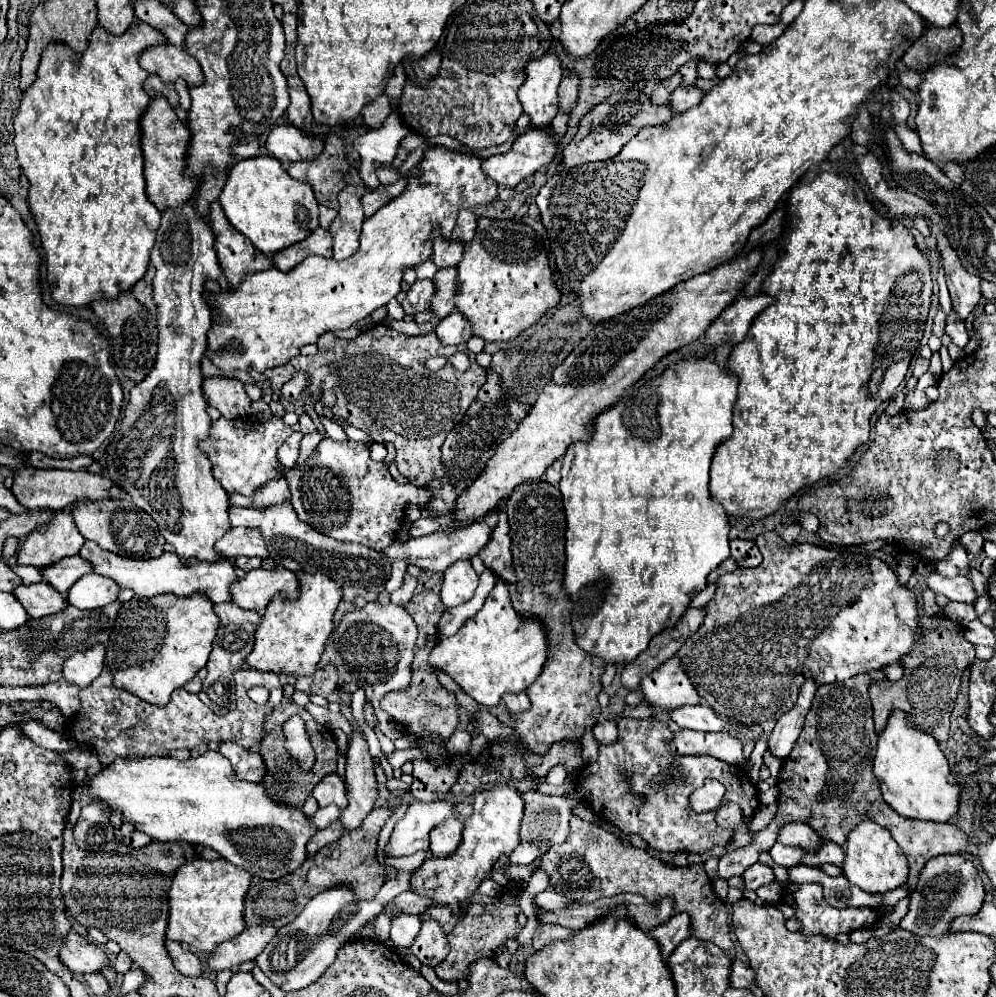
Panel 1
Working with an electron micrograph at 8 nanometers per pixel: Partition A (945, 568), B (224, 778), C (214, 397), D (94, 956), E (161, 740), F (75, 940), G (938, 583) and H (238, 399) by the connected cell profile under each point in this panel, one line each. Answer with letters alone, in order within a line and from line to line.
A
B
C H
D F
E
G

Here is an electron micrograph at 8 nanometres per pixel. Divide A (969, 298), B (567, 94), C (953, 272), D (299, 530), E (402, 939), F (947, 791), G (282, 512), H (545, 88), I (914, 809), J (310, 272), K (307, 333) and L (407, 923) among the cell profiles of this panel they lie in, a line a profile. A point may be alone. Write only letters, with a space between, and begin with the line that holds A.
A C
B
D G
E L
F I
H
J K

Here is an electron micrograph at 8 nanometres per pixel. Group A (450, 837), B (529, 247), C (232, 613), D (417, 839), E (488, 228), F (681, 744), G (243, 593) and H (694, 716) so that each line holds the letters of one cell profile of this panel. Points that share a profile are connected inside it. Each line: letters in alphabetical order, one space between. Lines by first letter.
A
B E
C
D
F
G
H

